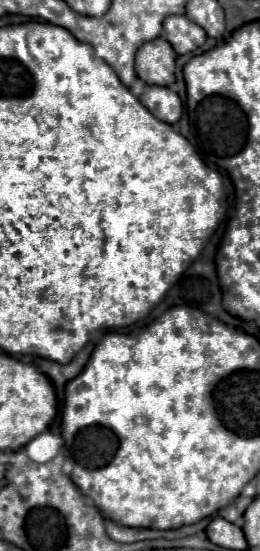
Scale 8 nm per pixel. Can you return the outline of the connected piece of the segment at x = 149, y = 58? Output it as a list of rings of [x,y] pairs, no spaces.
[[[164,37],[144,43],[136,53],[136,73],[148,85],[170,87],[174,83],[174,63],[176,51]]]

